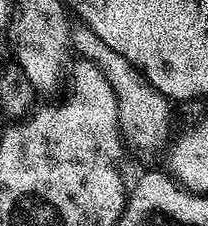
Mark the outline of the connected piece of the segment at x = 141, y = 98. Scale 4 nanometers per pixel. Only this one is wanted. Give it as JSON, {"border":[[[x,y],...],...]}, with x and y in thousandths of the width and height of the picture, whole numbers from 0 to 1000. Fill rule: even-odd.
{"border":[[[375,111],[351,124],[346,208],[370,239],[375,226],[394,239],[409,274],[462,283],[500,341],[519,341],[519,376],[538,376],[538,412],[558,412],[567,553],[601,628],[683,668],[721,668],[779,628],[793,637],[798,593],[817,580],[822,442],[774,420],[615,265],[577,252],[577,235],[519,217],[519,199],[500,199],[500,181],[481,181],[481,164],[462,164],[428,119]]]}

